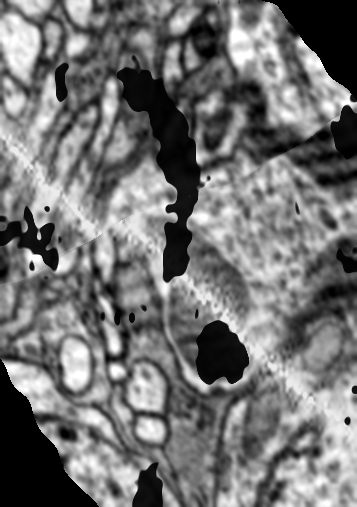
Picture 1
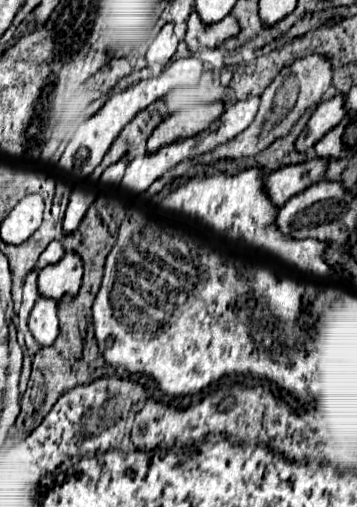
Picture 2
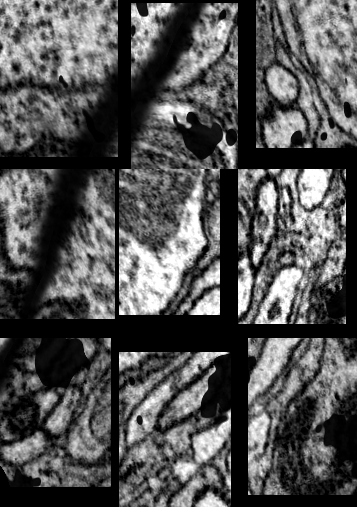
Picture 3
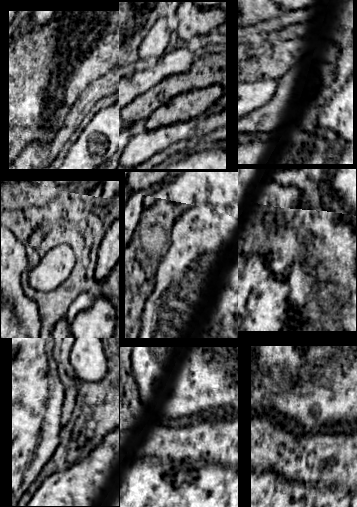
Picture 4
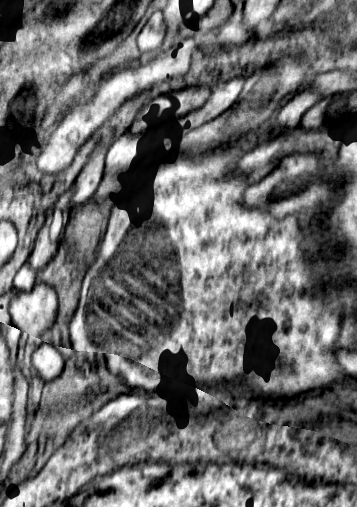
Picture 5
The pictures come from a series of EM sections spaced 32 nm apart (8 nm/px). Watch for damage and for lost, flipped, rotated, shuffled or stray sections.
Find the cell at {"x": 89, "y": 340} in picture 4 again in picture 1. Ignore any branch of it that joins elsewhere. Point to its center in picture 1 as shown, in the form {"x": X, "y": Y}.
{"x": 152, "y": 431}

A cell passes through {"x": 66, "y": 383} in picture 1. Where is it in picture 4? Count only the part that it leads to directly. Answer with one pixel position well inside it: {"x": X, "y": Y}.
{"x": 56, "y": 268}

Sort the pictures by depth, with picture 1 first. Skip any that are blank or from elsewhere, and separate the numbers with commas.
1, 5, 3, 2, 4

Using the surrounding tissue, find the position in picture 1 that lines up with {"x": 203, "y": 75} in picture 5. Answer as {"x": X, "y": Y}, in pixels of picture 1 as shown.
{"x": 79, "y": 94}

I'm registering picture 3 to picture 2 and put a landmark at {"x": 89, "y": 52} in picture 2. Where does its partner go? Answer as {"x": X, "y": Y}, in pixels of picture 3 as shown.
{"x": 327, "y": 401}

